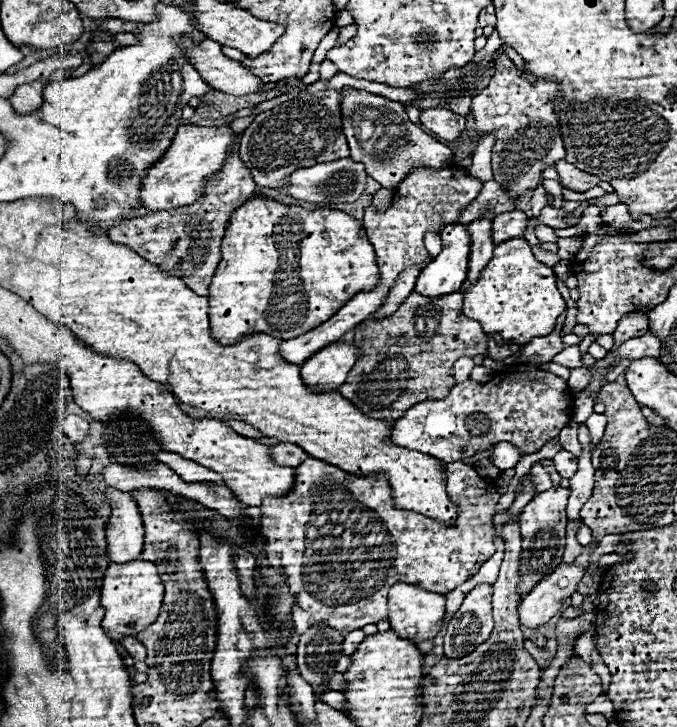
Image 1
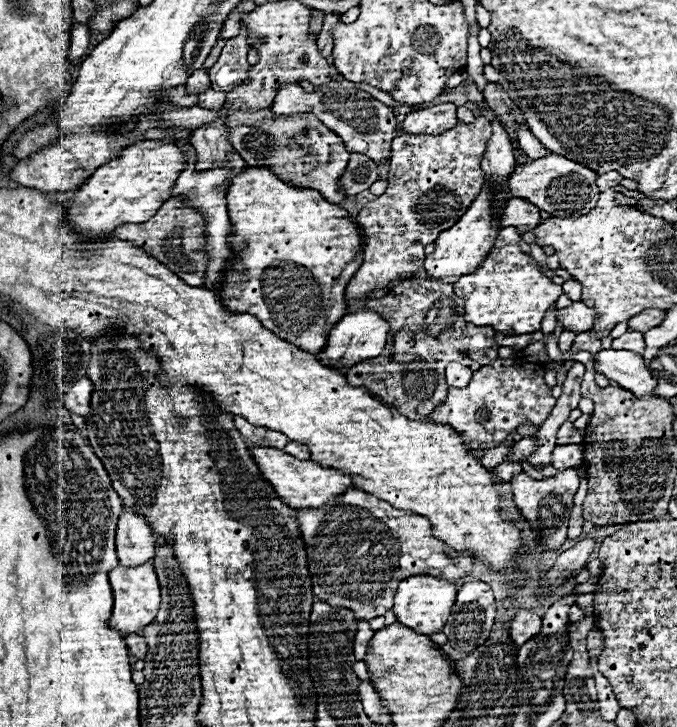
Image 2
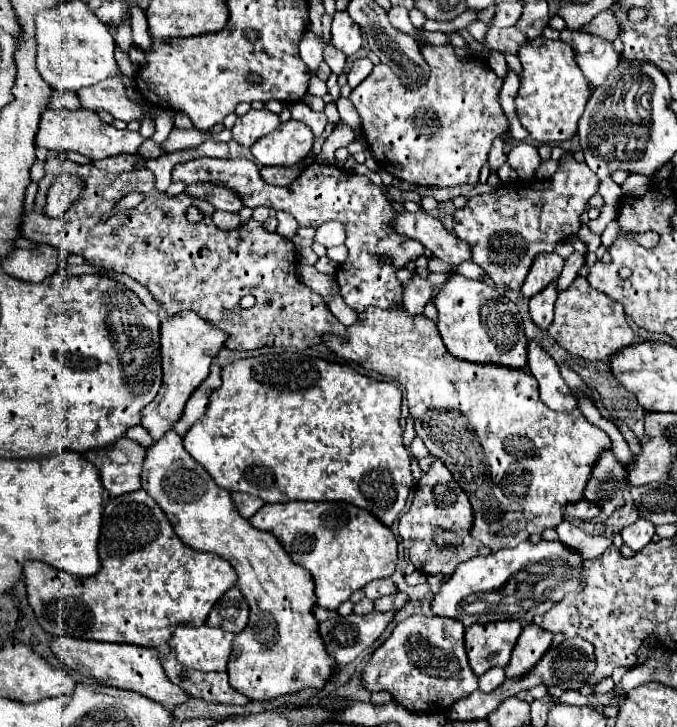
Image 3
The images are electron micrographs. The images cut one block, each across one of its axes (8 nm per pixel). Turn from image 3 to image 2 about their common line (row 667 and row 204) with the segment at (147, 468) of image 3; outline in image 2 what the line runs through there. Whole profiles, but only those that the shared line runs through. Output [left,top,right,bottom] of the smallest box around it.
[222,166,362,354]

